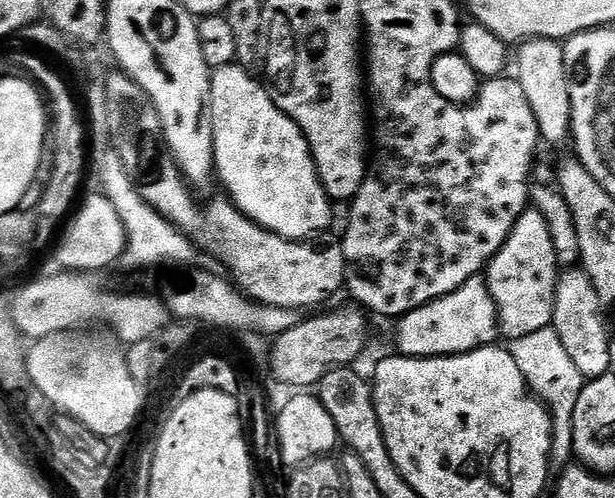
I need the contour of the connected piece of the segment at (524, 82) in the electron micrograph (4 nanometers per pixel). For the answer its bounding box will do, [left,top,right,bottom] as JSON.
[513,38,571,146]

